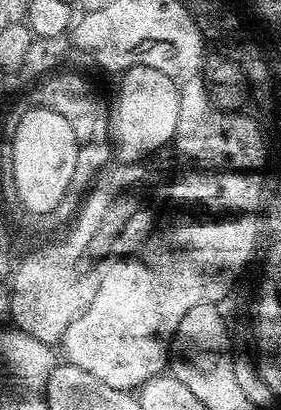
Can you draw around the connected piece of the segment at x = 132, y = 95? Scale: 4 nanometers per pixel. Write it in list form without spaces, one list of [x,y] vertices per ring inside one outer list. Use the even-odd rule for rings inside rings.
[[[132,66],[120,75],[121,87],[117,90],[117,99],[113,102],[113,130],[111,126],[111,142],[115,154],[121,157],[125,164],[141,164],[146,161],[148,154],[161,150],[170,145],[175,136],[175,124],[179,124],[179,96],[181,91],[178,83],[167,72],[159,72],[159,68]]]

